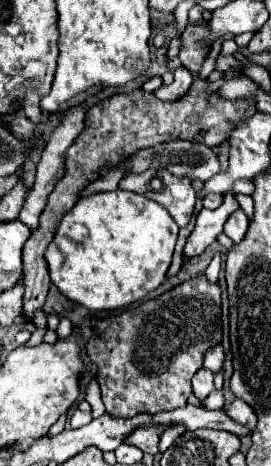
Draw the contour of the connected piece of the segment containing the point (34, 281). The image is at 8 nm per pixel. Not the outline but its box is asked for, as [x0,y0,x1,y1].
[23,25,255,321]

